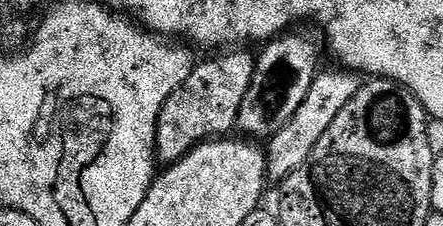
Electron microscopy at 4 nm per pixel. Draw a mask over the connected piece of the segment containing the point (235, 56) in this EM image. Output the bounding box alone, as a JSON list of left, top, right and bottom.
[155,48,256,163]

